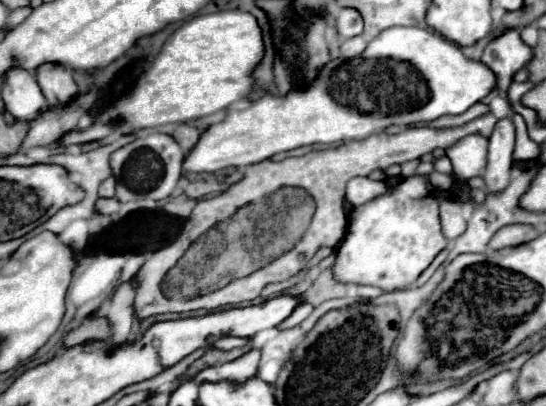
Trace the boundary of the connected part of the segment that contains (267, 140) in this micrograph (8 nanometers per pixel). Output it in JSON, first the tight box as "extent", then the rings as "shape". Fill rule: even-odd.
{"extent":[182,27,494,173],"shape":[[[390,27],[374,37],[360,57],[330,59],[318,71],[318,77],[304,89],[292,89],[286,95],[264,93],[260,99],[250,101],[246,109],[226,109],[224,121],[210,125],[200,135],[198,143],[186,153],[182,167],[184,171],[194,173],[214,173],[226,167],[246,167],[302,145],[364,139],[374,131],[386,129],[388,125],[428,123],[442,115],[464,113],[470,105],[482,101],[494,87],[494,73],[480,61],[464,57],[458,45],[448,39],[420,27]]]}

